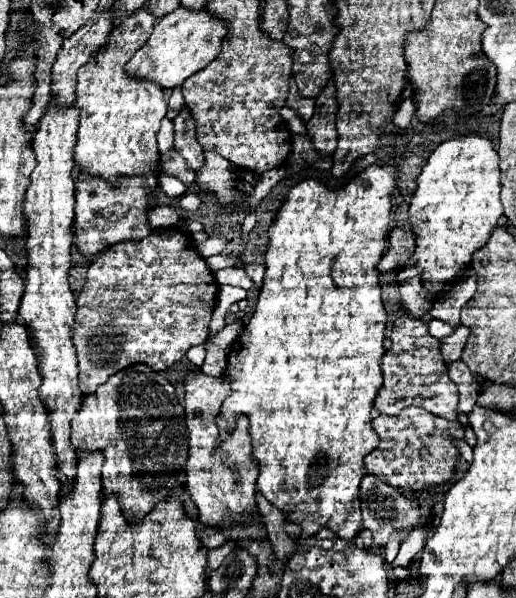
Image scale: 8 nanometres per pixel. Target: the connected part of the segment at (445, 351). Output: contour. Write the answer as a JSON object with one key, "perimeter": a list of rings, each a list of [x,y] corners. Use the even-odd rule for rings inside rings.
{"perimeter":[[[464,326],[464,330],[456,330],[452,336],[442,338],[442,356],[446,365],[461,359],[462,348],[470,336],[470,330]]]}

